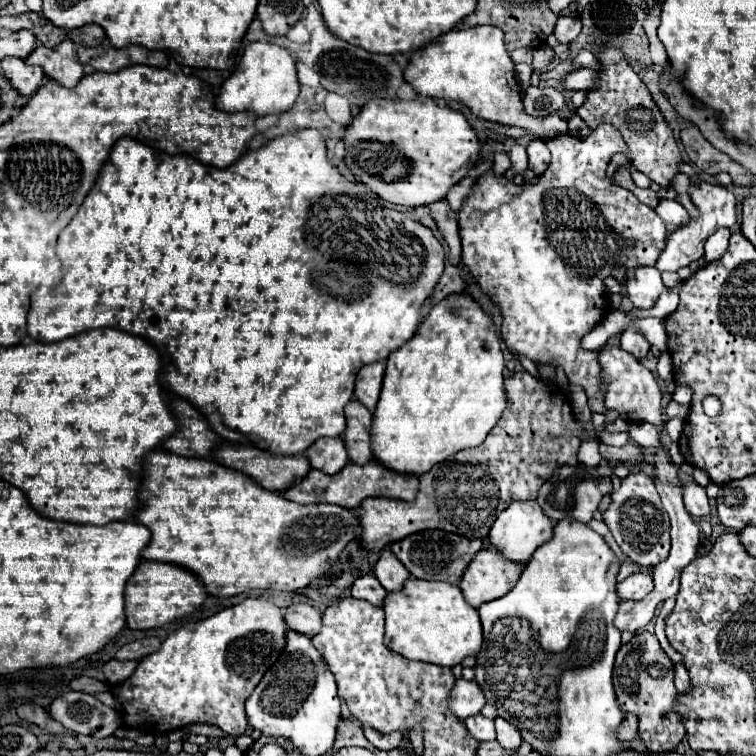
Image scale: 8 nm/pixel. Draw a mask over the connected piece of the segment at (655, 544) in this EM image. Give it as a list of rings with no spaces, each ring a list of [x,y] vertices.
[[[642,471],[630,473],[626,479],[622,479],[620,487],[610,493],[610,499],[612,501],[602,517],[622,553],[642,567],[656,567],[660,561],[664,561],[670,555],[670,519],[662,509],[654,481]]]

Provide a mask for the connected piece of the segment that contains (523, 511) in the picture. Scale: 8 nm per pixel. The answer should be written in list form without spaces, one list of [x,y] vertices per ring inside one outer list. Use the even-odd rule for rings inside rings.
[[[514,501],[494,521],[494,525],[488,533],[488,545],[490,545],[490,549],[496,549],[496,553],[500,553],[504,559],[524,565],[532,557],[532,553],[552,537],[552,529],[554,529],[552,521],[542,513],[542,509],[536,501]]]

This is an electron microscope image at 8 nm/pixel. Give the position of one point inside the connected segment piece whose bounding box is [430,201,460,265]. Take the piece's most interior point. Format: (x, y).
(446, 220)

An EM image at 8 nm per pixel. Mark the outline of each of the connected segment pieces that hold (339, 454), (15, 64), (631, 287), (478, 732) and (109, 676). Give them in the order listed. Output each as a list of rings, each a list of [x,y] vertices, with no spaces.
[[[322,437],[304,451],[310,467],[324,471],[326,475],[338,473],[348,463],[348,453],[340,437]]]
[[[18,57],[2,59],[2,73],[10,81],[10,85],[20,95],[26,95],[26,97],[30,97],[40,87],[40,81],[44,77],[42,69],[30,67],[22,59],[18,59]]]
[[[636,267],[626,273],[626,291],[634,307],[650,309],[664,291],[660,271],[656,267]]]
[[[482,713],[466,717],[464,719],[470,735],[478,741],[494,741],[496,739],[496,729],[494,729],[494,719],[484,717]]]
[[[110,659],[104,665],[104,679],[110,685],[118,685],[118,683],[122,683],[124,679],[128,679],[134,673],[136,665],[138,665],[138,661],[118,661],[118,659]]]

